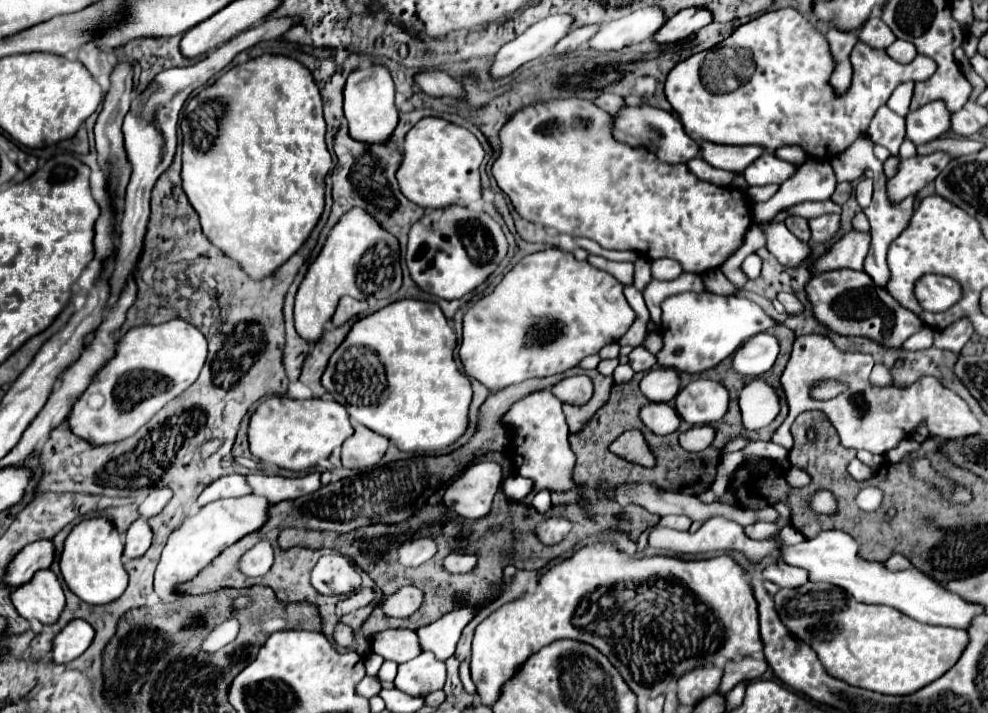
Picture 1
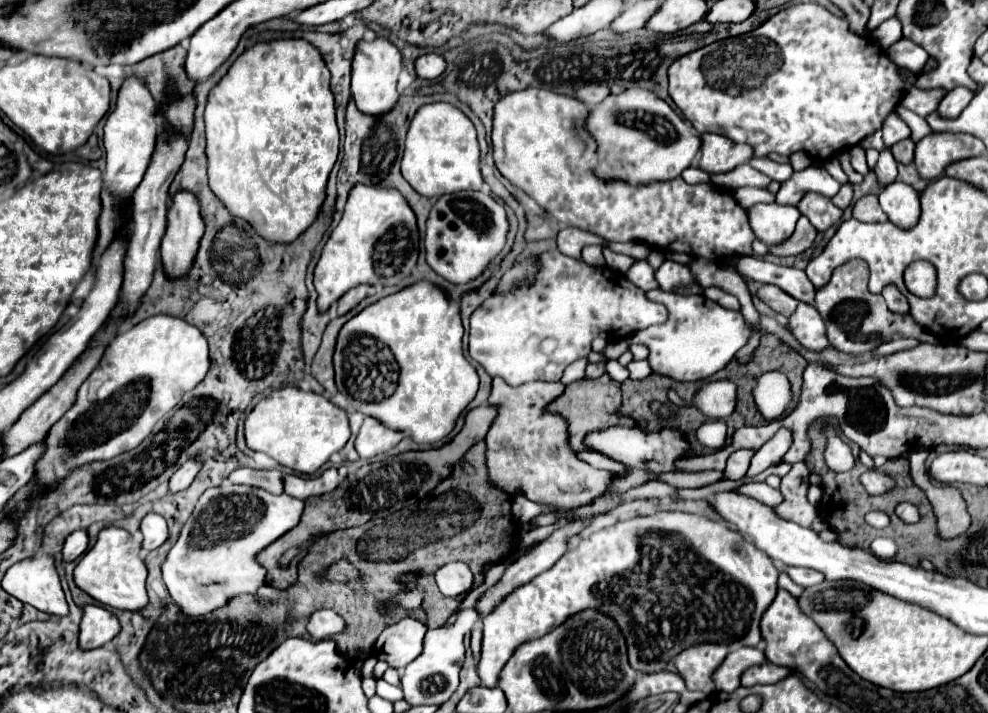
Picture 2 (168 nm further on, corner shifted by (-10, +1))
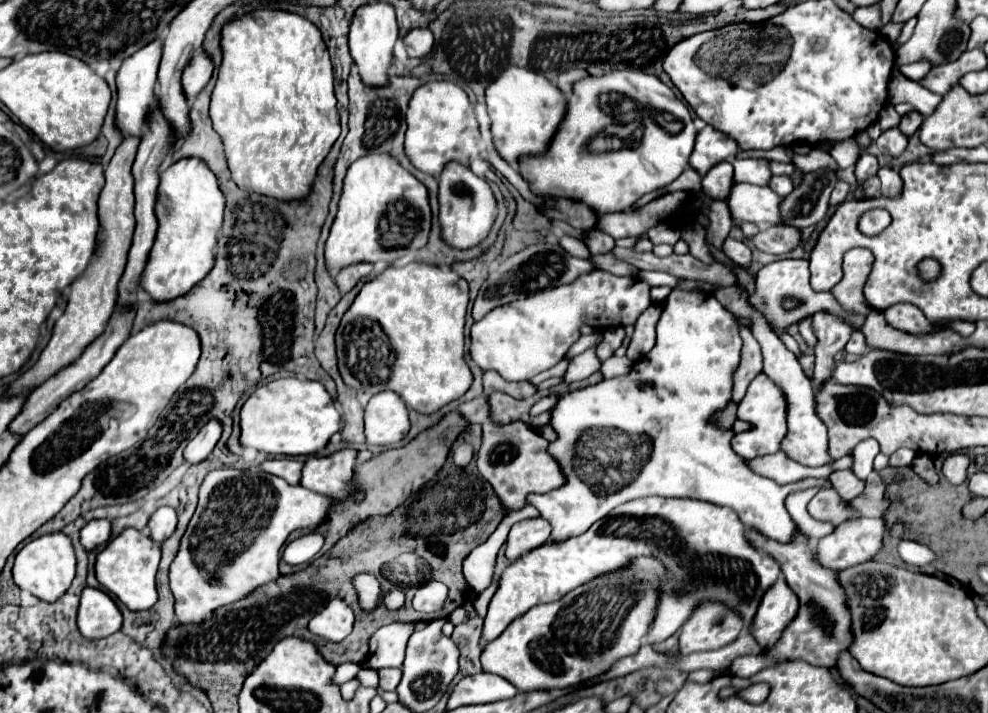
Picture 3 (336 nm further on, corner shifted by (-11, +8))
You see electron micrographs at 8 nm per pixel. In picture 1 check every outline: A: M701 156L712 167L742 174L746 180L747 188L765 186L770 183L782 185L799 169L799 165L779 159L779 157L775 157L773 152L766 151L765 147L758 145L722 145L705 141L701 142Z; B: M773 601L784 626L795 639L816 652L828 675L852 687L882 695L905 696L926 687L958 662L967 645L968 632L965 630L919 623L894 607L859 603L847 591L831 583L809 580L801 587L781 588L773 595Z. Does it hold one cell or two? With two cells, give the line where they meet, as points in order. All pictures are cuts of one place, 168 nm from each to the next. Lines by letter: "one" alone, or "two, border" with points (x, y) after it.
A: two, border (766, 151), (753, 161), (740, 173)
B: one

